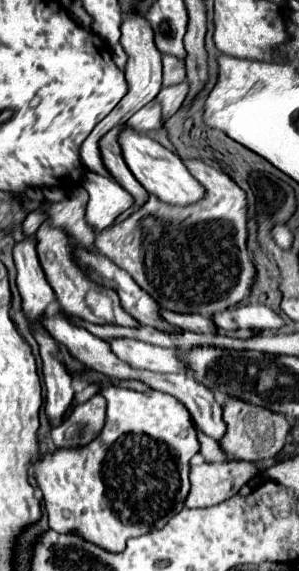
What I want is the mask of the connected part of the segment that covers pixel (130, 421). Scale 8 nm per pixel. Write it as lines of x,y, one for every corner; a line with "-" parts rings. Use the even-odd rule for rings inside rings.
111,381
105,385
99,383
99,395
107,399
107,419
101,433
83,447
57,447
53,453
45,453
35,465
35,481
43,491
43,503
51,529
59,533
77,531
87,541
117,553
125,547
129,537
139,537
153,529
161,529
175,513
183,509
189,493
189,459
199,451
199,447
189,411
175,397
161,391
141,393
119,387

